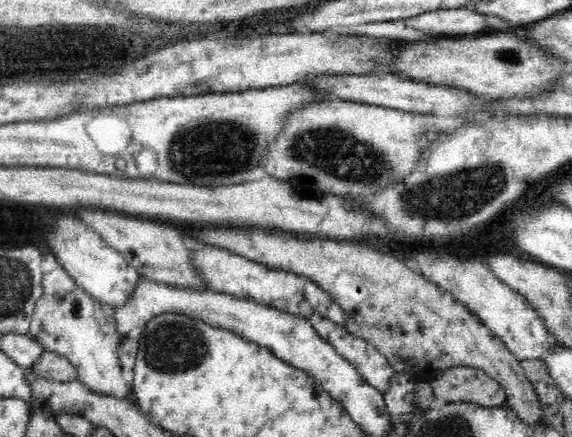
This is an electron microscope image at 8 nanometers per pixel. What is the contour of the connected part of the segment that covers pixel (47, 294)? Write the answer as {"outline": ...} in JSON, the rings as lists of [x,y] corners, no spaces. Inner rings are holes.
{"outline":[[[61,266],[42,274],[42,285],[43,293],[36,301],[28,334],[39,338],[45,344],[46,351],[67,356],[79,368],[79,380],[105,394],[127,396],[132,384],[125,379],[121,366],[120,349],[123,337],[117,333],[113,307],[83,293]]]}

